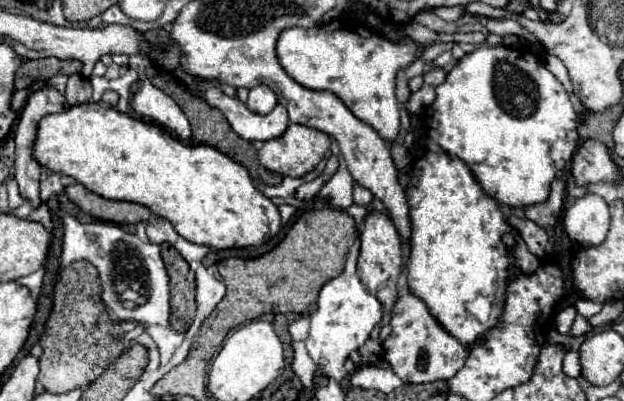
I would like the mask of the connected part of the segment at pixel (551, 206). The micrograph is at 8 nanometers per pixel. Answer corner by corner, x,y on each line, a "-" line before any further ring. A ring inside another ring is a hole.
554,179
552,183
552,189
550,189
550,197
544,201
544,203
538,203
538,205
528,205
524,209
526,217
534,223
538,223
540,227
544,229
550,229
560,211
562,211
562,203
564,203
564,189
566,189
566,183
562,179

